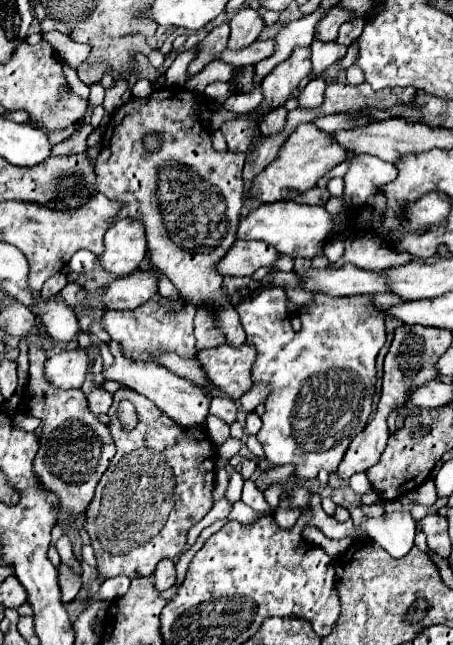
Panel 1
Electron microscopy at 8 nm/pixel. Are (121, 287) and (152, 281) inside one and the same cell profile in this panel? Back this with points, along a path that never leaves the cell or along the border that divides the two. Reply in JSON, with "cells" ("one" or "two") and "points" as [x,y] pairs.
{"cells":"one","points":[[137,287]]}

